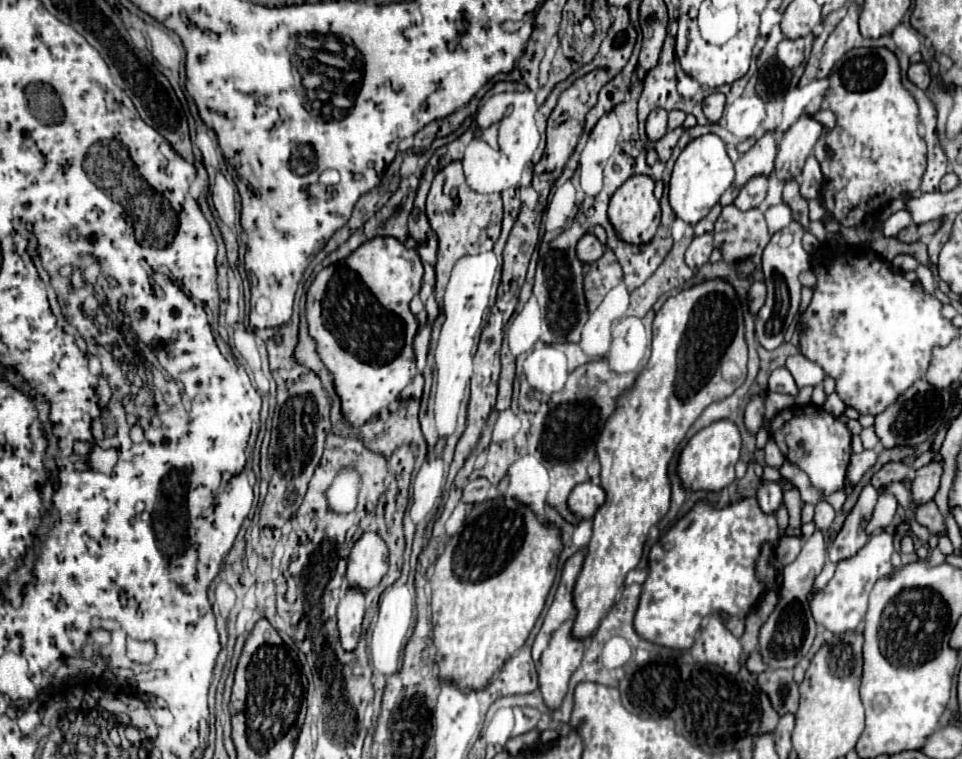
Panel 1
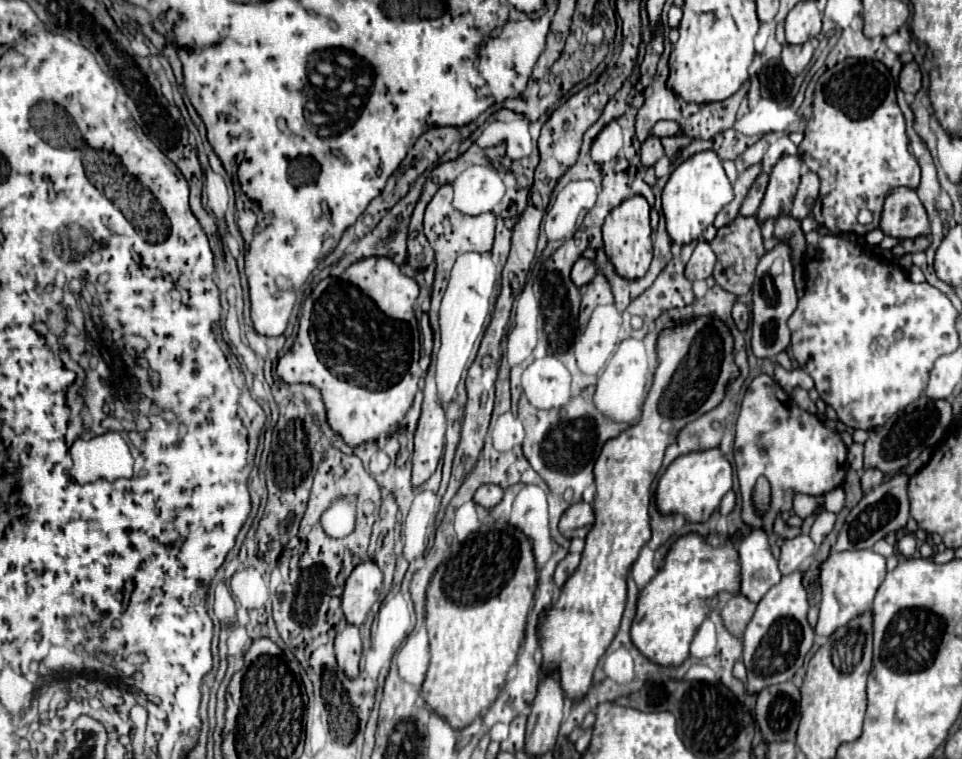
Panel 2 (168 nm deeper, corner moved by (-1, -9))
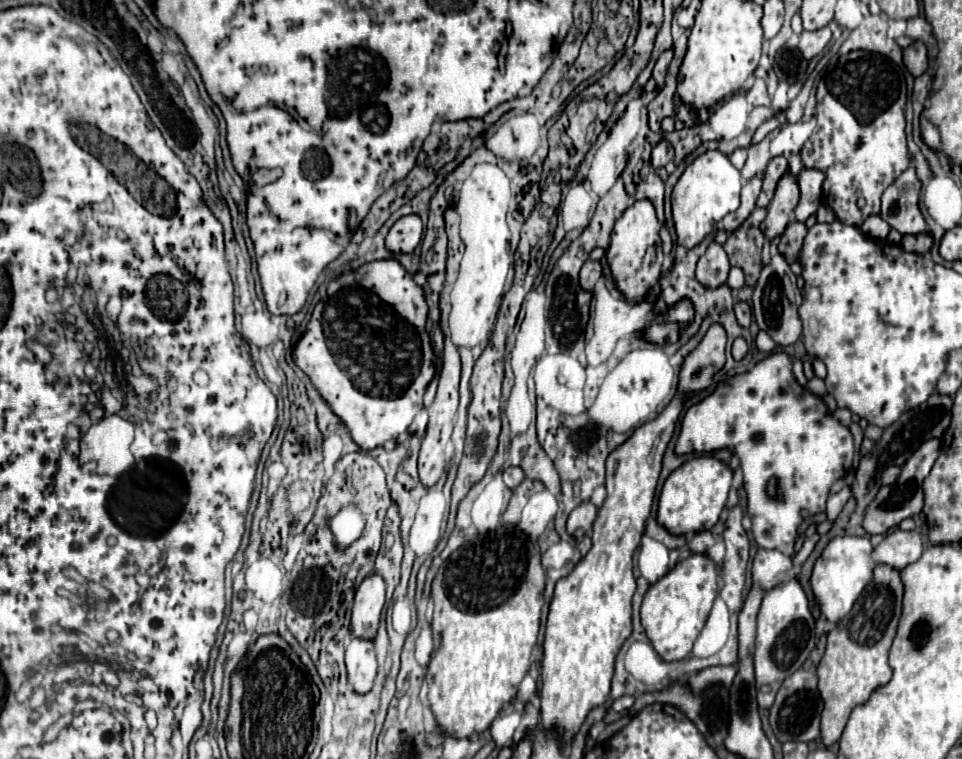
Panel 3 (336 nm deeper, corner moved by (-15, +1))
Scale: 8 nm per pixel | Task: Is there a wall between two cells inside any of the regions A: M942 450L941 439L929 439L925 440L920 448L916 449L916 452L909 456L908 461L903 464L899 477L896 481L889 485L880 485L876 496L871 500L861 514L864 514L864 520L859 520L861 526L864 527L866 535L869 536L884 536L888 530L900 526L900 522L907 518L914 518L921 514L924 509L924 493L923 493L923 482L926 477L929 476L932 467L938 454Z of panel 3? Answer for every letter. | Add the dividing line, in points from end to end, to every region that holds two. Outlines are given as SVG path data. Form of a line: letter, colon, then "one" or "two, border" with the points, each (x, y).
A: one

